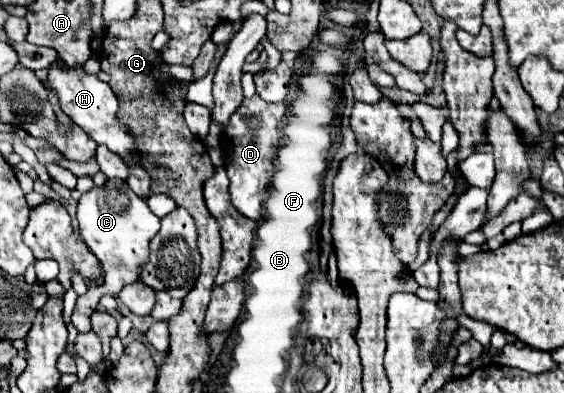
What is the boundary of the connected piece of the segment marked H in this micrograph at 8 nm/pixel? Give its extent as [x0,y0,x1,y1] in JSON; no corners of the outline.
[48,65,148,167]

